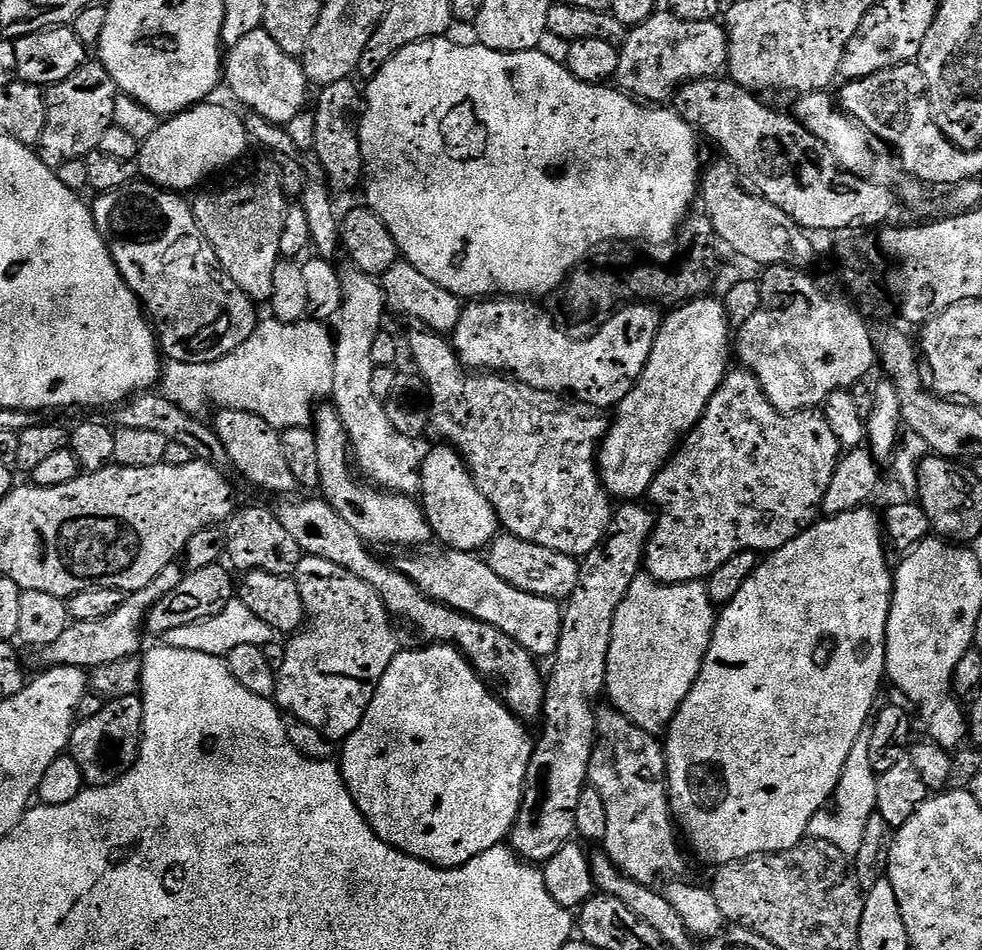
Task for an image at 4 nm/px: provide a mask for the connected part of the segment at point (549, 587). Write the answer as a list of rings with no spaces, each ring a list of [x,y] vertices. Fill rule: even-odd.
[[[511,534],[497,535],[486,549],[486,563],[500,578],[506,578],[518,590],[545,596],[551,600],[567,601],[574,594],[580,581],[581,561],[570,554],[547,549],[534,542],[523,540]]]

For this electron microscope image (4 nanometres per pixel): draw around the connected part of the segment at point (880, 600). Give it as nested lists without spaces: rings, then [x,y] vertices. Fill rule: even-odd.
[[[863,506],[837,516],[817,519],[801,536],[771,553],[759,564],[742,585],[742,590],[738,590],[738,595],[723,605],[715,617],[715,628],[704,665],[678,714],[674,714],[666,729],[668,740],[663,741],[664,755],[668,758],[668,798],[672,802],[672,815],[679,831],[688,835],[693,850],[702,859],[709,860],[712,866],[733,864],[735,860],[745,860],[761,852],[790,850],[801,843],[808,836],[810,818],[814,818],[814,814],[818,814],[818,810],[835,796],[846,760],[850,758],[850,750],[854,750],[858,738],[865,735],[866,725],[877,707],[876,695],[880,692],[880,683],[886,680],[886,626],[894,587],[894,572],[890,564],[888,568],[888,560],[884,557],[886,541],[882,520],[870,509]]]

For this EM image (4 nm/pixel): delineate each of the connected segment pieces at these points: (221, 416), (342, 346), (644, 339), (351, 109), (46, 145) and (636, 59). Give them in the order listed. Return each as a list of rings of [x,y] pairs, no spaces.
[[[225,408],[215,413],[214,427],[228,455],[227,463],[233,464],[252,483],[268,492],[292,494],[298,488],[297,480],[290,470],[286,450],[282,446],[281,429],[270,426],[266,418],[249,412]]]
[[[349,267],[349,272],[343,273],[342,294],[344,304],[340,313],[334,317],[334,339],[336,342],[336,357],[334,358],[334,386],[332,387],[331,401],[340,411],[351,447],[354,449],[354,464],[362,473],[365,481],[371,482],[375,487],[390,492],[400,492],[403,496],[415,497],[420,490],[420,467],[424,461],[422,448],[413,437],[402,434],[388,417],[385,401],[376,397],[376,387],[373,386],[374,370],[377,368],[373,352],[378,340],[382,336],[380,327],[384,324],[384,311],[389,311],[390,305],[385,295],[384,285],[377,277],[368,276],[359,268]]]
[[[480,298],[463,305],[450,343],[460,361],[472,370],[495,370],[511,374],[522,384],[543,388],[553,394],[567,394],[589,408],[615,409],[636,389],[664,316],[652,302],[629,302],[611,313],[596,336],[575,340],[552,325],[552,320],[532,298]]]
[[[346,78],[341,82],[325,85],[319,92],[318,106],[315,105],[317,133],[313,151],[319,154],[319,161],[326,170],[328,185],[333,193],[348,192],[364,178],[364,152],[361,149],[360,121],[363,119],[366,98],[363,89]]]
[[[89,62],[66,82],[58,82],[47,89],[48,113],[46,130],[38,145],[38,155],[49,168],[55,170],[62,162],[82,160],[97,151],[102,142],[102,134],[114,127],[114,102],[118,89],[114,78],[99,62]]]
[[[662,10],[629,31],[620,46],[614,80],[621,92],[656,106],[686,82],[720,76],[727,69],[728,56],[728,31],[719,21],[688,22]]]

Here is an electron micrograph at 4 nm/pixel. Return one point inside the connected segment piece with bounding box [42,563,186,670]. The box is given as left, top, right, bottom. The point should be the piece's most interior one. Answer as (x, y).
(87, 644)

